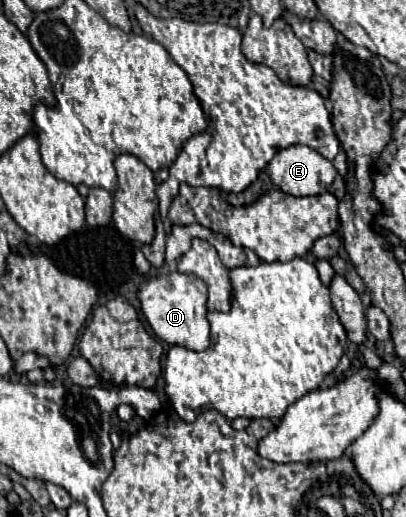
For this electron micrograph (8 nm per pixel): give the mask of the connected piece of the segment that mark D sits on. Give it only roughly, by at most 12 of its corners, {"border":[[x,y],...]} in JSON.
{"border":[[193,274],[145,280],[137,298],[153,332],[209,346],[207,286]]}

